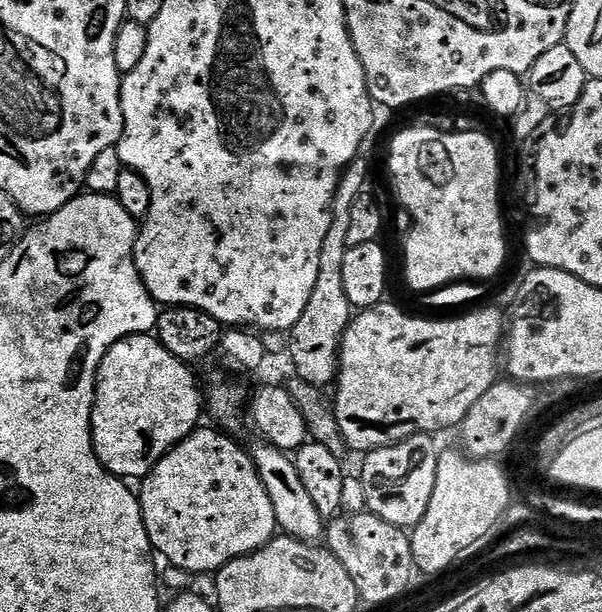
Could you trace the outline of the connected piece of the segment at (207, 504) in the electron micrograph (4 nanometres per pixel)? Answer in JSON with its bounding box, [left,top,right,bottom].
[137,427,277,572]

